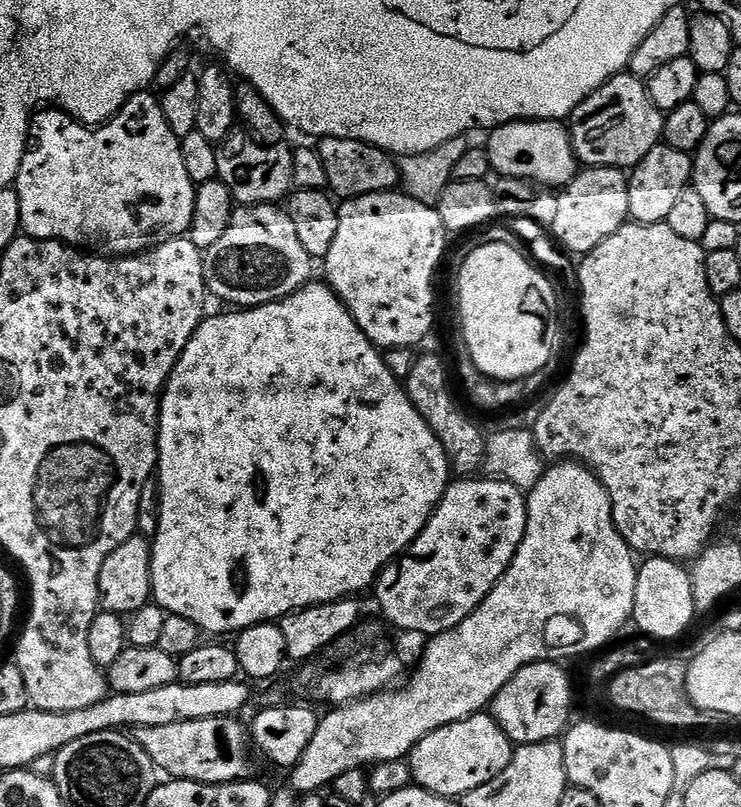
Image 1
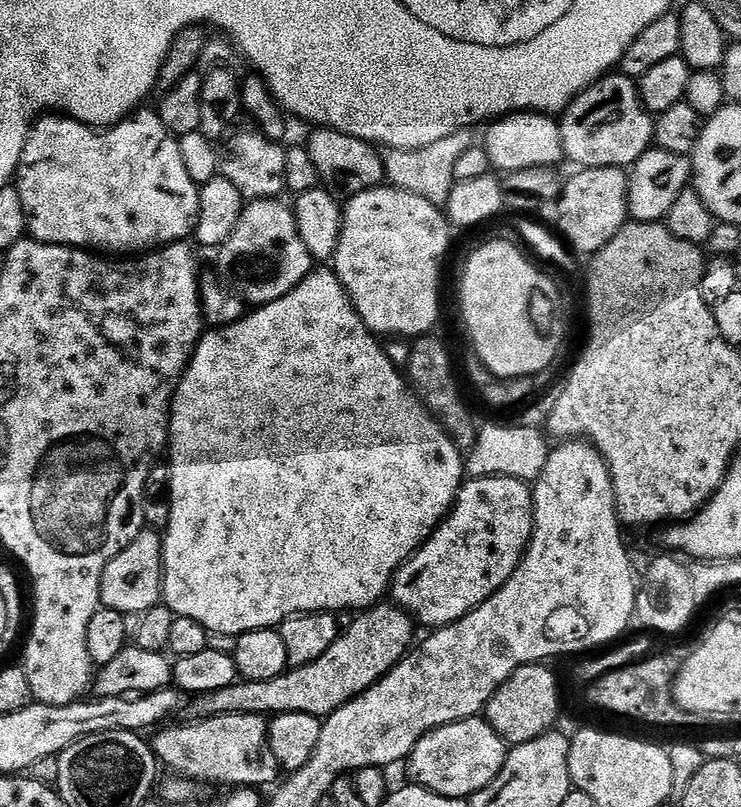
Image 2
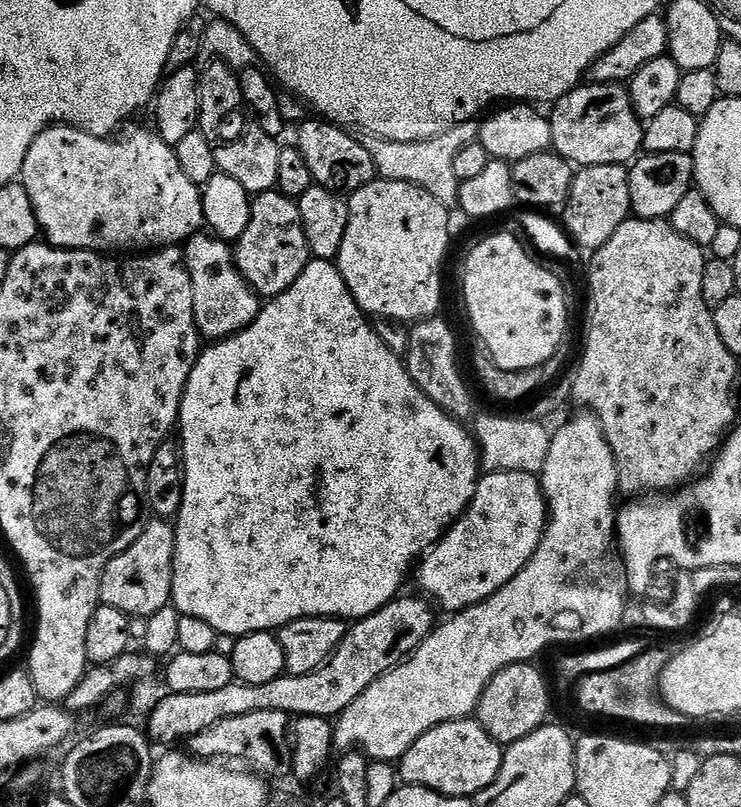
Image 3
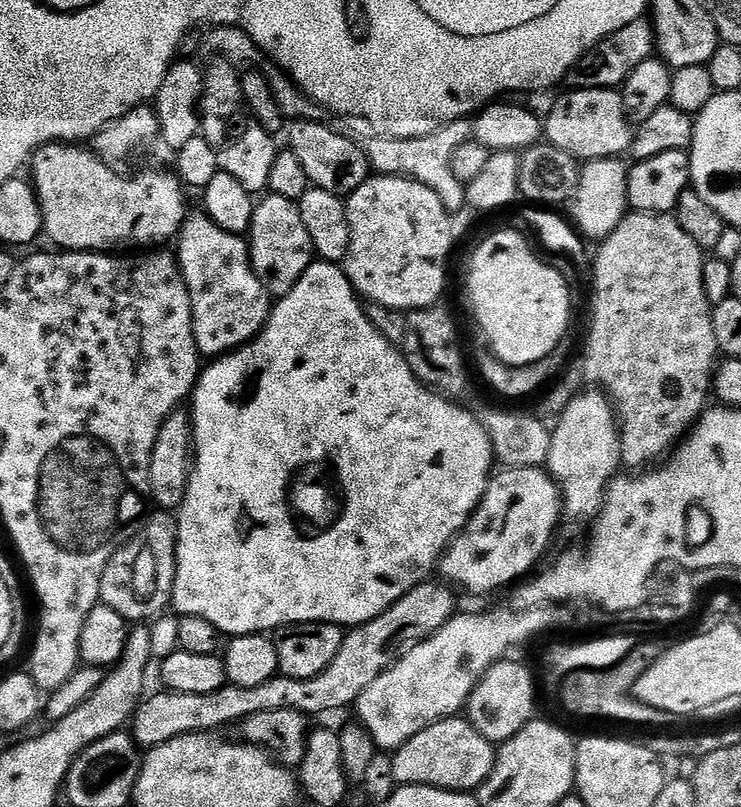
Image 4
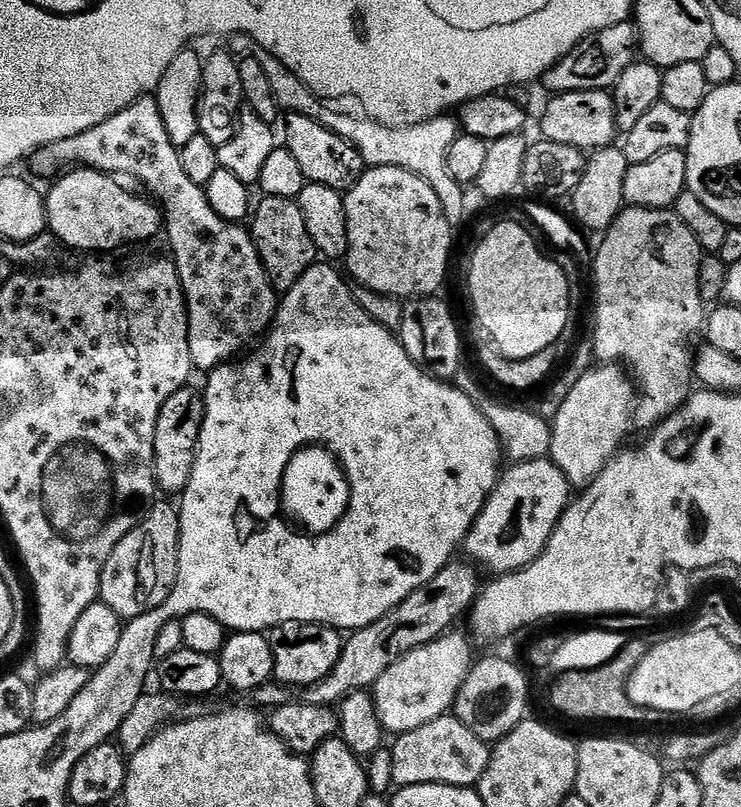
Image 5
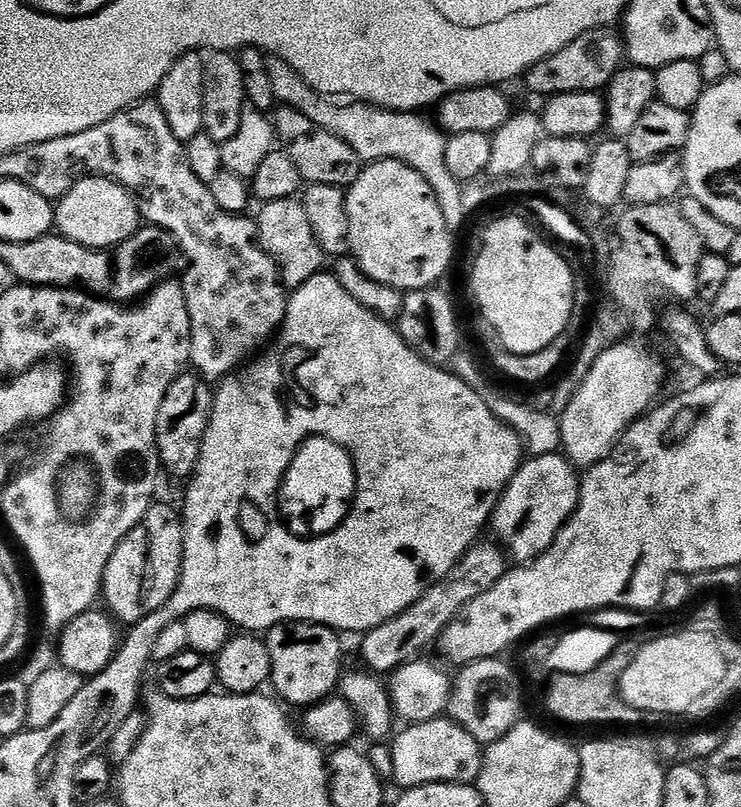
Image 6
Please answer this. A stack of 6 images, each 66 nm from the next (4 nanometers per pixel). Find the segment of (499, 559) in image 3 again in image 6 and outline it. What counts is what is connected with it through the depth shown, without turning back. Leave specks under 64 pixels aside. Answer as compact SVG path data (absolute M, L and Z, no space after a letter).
M560 452L532 456L521 463L507 490L501 494L490 521L491 531L496 531L495 539L507 549L513 561L528 564L552 545L556 535L576 513L581 479L576 465Z

